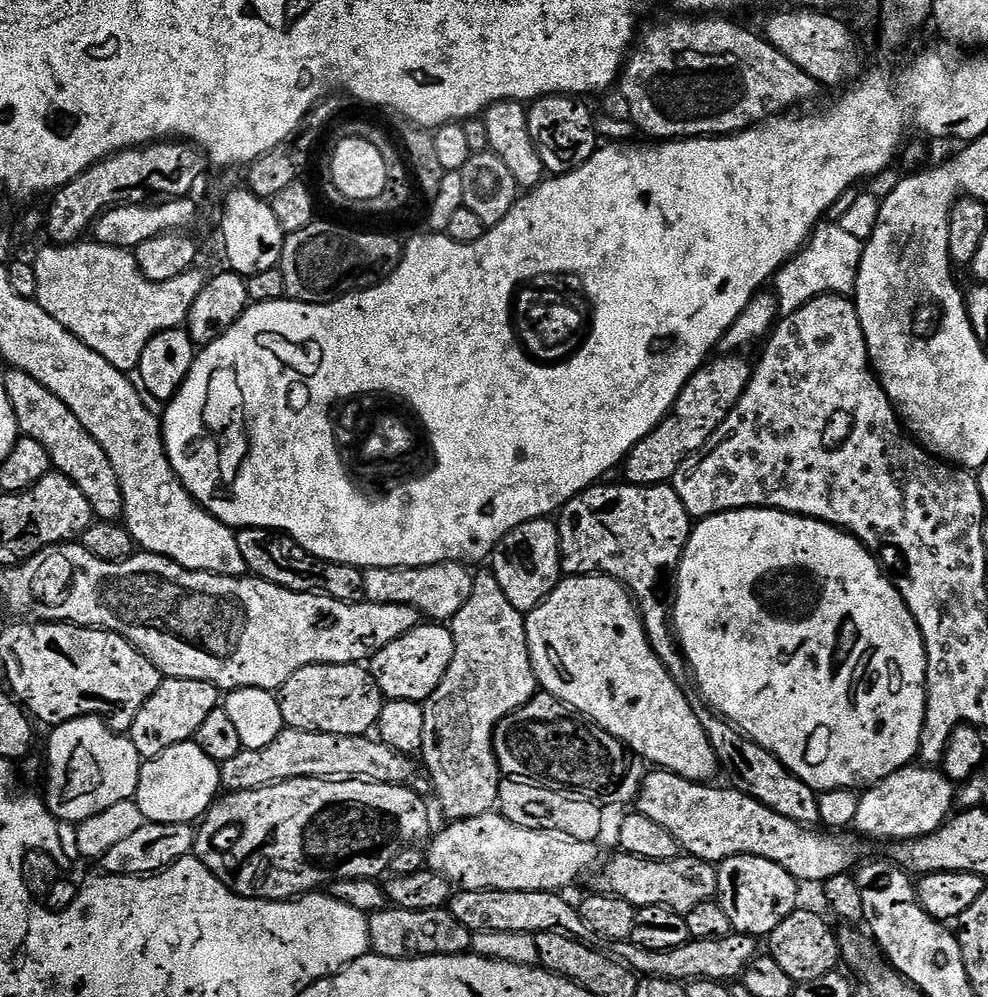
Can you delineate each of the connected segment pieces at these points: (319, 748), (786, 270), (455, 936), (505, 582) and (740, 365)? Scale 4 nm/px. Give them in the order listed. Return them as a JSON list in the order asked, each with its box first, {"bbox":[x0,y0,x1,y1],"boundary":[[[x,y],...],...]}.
[{"bbox":[220,727,416,792],"boundary":[[[285,727],[283,732],[270,742],[270,746],[262,746],[262,750],[253,752],[242,750],[234,758],[225,762],[220,770],[220,783],[228,792],[241,792],[265,788],[283,780],[294,778],[318,778],[319,780],[367,780],[370,784],[402,784],[416,776],[416,768],[412,765],[412,756],[403,756],[395,752],[390,746],[381,744],[379,739],[368,736],[339,736],[338,734],[318,734],[310,730],[294,730]]]},{"bbox":[774,222,864,316],"boundary":[[[821,222],[816,225],[807,244],[774,277],[774,295],[777,309],[784,316],[794,314],[806,302],[819,296],[851,297],[856,291],[856,279],[860,269],[860,259],[864,244],[854,234],[842,230],[839,222]]]},{"bbox":[368,906,472,960],"boundary":[[[389,906],[368,916],[368,943],[375,955],[395,960],[417,960],[419,956],[462,956],[471,949],[472,932],[456,920],[447,907],[438,910],[402,910]]]},{"bbox":[490,518,562,613],"boundary":[[[541,518],[522,522],[506,534],[493,550],[490,557],[490,570],[502,586],[502,594],[510,598],[510,606],[522,613],[533,612],[546,599],[562,579],[560,571],[560,530],[557,521]]]},{"bbox":[622,354,753,486],"boundary":[[[740,354],[718,356],[688,379],[664,421],[629,450],[622,465],[623,479],[627,483],[637,486],[669,483],[683,460],[693,456],[707,442],[710,434],[726,422],[730,410],[734,410],[750,382],[753,365],[747,364]]]}]

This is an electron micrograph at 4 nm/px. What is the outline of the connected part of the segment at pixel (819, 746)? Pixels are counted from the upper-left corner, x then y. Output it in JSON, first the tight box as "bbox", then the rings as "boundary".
{"bbox":[672,508,928,793],"boundary":[[[737,508],[730,512],[717,512],[714,516],[703,517],[693,527],[692,535],[689,536],[688,544],[684,547],[684,553],[680,559],[680,569],[676,571],[674,607],[672,610],[676,639],[680,641],[680,650],[694,677],[695,687],[698,692],[700,688],[701,694],[704,695],[703,703],[712,711],[717,712],[719,716],[723,716],[725,720],[730,721],[745,736],[749,736],[755,744],[774,753],[799,780],[806,782],[806,786],[815,788],[817,793],[838,790],[839,788],[867,789],[869,786],[885,780],[887,776],[894,774],[900,768],[909,767],[917,759],[920,751],[920,739],[924,729],[924,715],[926,714],[926,702],[928,701],[928,659],[924,649],[924,639],[918,630],[918,622],[914,618],[914,614],[910,614],[902,594],[897,590],[895,583],[886,575],[885,569],[884,572],[880,569],[881,561],[879,559],[876,561],[872,556],[875,555],[864,547],[861,540],[851,536],[843,528],[836,528],[833,524],[827,524],[809,516],[796,516],[793,512],[780,512],[777,508]]]}

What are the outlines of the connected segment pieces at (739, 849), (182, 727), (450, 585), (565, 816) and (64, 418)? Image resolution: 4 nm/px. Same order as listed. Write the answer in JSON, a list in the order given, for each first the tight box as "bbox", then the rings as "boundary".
[{"bbox":[634,770,864,886],"boundary":[[[652,770],[644,781],[639,781],[638,795],[634,801],[635,811],[641,816],[650,818],[650,822],[658,822],[662,830],[669,832],[680,843],[681,849],[687,855],[707,860],[713,866],[719,865],[721,860],[729,860],[735,856],[757,856],[770,862],[778,862],[778,866],[782,866],[782,870],[789,872],[797,882],[816,886],[823,885],[825,880],[835,876],[851,873],[857,867],[856,856],[864,852],[862,845],[847,844],[840,834],[819,836],[811,827],[794,822],[790,818],[782,818],[782,814],[770,810],[770,806],[762,806],[762,802],[750,798],[737,788],[731,786],[711,788],[712,786],[708,782],[682,778],[677,772]]]},{"bbox":[130,678,222,760],"boundary":[[[182,678],[161,679],[158,690],[146,698],[142,710],[134,718],[130,729],[130,739],[134,742],[134,750],[144,760],[153,760],[162,750],[170,750],[170,746],[178,746],[182,742],[195,737],[198,726],[221,703],[222,693],[210,682],[183,680]]]},{"bbox":[363,560,472,622],"boundary":[[[453,560],[417,568],[369,568],[364,572],[363,599],[370,604],[410,606],[429,621],[451,622],[470,598],[472,577],[465,565]]]},{"bbox":[498,778,604,842],"boundary":[[[519,778],[501,779],[498,790],[498,811],[501,816],[514,822],[514,826],[526,826],[530,830],[562,830],[562,834],[570,834],[570,838],[578,838],[582,842],[599,841],[600,831],[604,828],[604,816],[596,804],[599,803],[595,799],[581,798],[579,795],[569,794],[552,786],[537,786]]]},{"bbox":[2,367,124,521],"boundary":[[[9,367],[7,371],[2,387],[6,390],[6,398],[10,398],[10,406],[14,406],[21,433],[34,438],[34,442],[39,442],[46,454],[50,454],[53,469],[70,478],[70,482],[74,482],[74,486],[78,486],[78,490],[86,494],[86,502],[90,502],[96,520],[119,521],[124,515],[124,503],[118,476],[114,474],[114,468],[110,466],[110,460],[106,458],[102,446],[98,446],[86,426],[82,426],[82,422],[78,422],[78,418],[70,414],[62,398],[50,394],[46,386],[39,384],[20,368]]]}]

